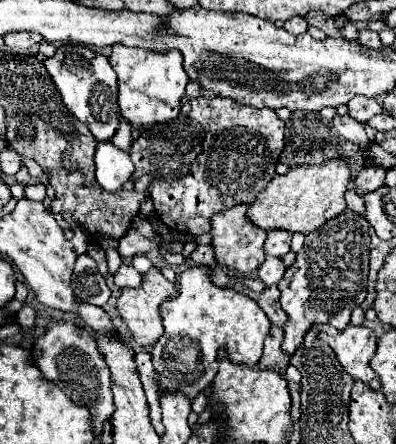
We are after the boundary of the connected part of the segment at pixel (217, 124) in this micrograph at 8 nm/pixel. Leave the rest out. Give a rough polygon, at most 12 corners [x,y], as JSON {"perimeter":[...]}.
{"perimeter":[[197,97],[205,131],[185,177],[153,179],[171,231],[203,235],[277,175],[273,109]]}

